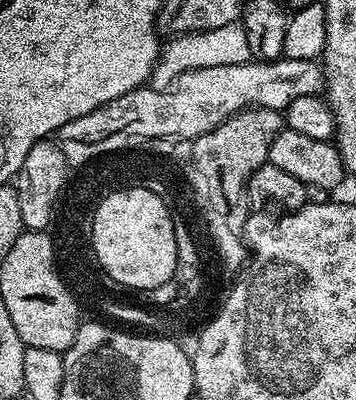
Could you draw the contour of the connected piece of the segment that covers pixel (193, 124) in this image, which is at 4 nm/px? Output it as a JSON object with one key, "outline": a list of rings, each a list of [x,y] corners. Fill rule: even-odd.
{"outline":[[[282,57],[275,62],[252,60],[241,64],[221,64],[221,68],[197,68],[185,72],[166,90],[140,88],[125,96],[117,96],[117,100],[109,100],[109,104],[85,116],[77,116],[77,120],[69,120],[69,124],[65,124],[57,132],[57,145],[69,160],[84,162],[84,160],[93,160],[121,152],[117,150],[129,145],[132,138],[148,140],[155,137],[171,137],[194,140],[200,138],[205,132],[213,132],[213,128],[229,120],[229,116],[247,110],[251,106],[273,108],[283,112],[289,104],[293,104],[293,100],[298,100],[301,96],[322,95],[324,90],[323,68],[318,61],[310,62]]]}

